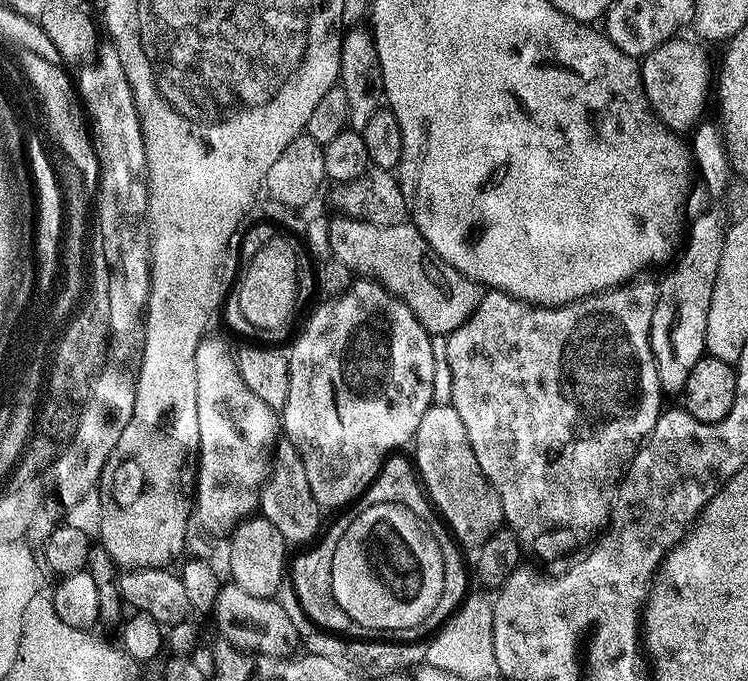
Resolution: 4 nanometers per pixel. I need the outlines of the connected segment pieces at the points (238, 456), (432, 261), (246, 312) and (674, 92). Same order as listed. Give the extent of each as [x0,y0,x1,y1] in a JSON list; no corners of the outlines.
[[193,335,282,537],[328,215,482,336],[236,234,296,332],[640,38,714,134]]

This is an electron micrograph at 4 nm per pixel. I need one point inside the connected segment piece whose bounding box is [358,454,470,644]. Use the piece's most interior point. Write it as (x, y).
(397, 480)

